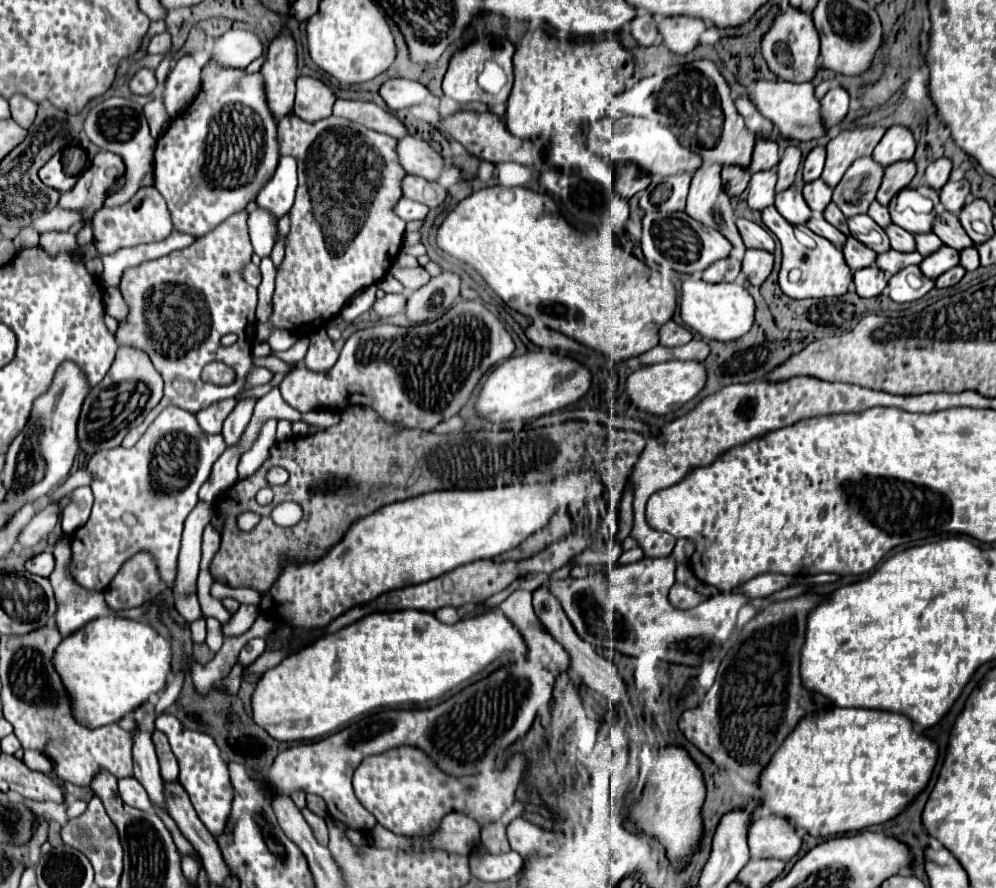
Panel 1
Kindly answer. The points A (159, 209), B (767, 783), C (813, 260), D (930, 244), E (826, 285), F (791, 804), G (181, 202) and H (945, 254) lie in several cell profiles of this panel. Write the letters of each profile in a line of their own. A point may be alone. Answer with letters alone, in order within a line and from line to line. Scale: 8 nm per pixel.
A
B F
C E
D
G
H

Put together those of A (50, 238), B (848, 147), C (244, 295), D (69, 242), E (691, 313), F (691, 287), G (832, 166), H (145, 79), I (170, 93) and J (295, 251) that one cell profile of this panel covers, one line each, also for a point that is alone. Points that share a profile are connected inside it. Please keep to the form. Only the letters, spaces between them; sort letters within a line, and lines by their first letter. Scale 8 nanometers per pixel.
A D
B G
C
E F
H
I
J

